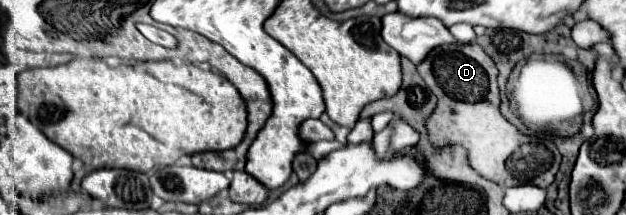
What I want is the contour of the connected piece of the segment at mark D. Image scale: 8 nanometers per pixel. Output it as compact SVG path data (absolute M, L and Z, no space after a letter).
M458 44L434 48L420 64L418 72L428 90L438 98L434 114L426 122L428 140L436 150L458 144L466 148L470 166L486 180L494 180L502 188L514 186L516 180L506 170L510 154L528 142L498 110L500 94L496 84L496 66L478 44Z

